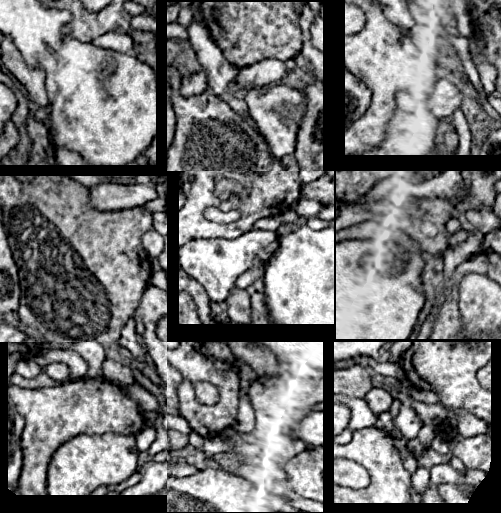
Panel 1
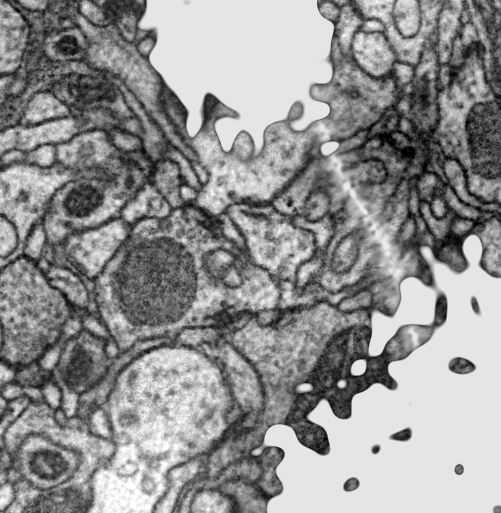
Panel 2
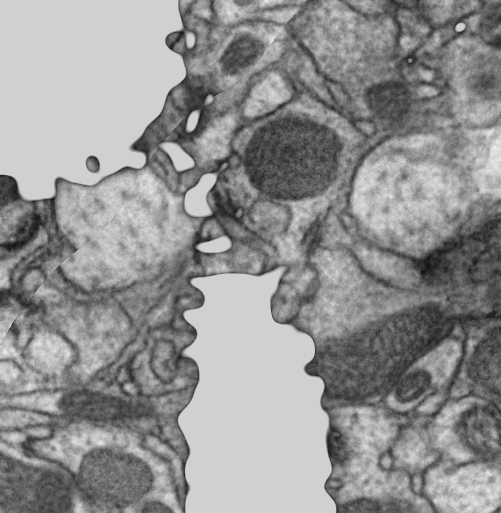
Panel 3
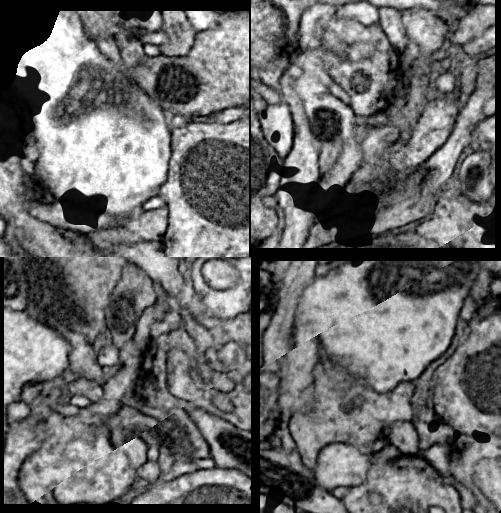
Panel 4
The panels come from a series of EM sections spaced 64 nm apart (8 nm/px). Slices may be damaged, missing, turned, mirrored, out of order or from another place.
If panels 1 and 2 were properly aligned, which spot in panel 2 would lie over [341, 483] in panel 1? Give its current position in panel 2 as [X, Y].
[419, 8]

